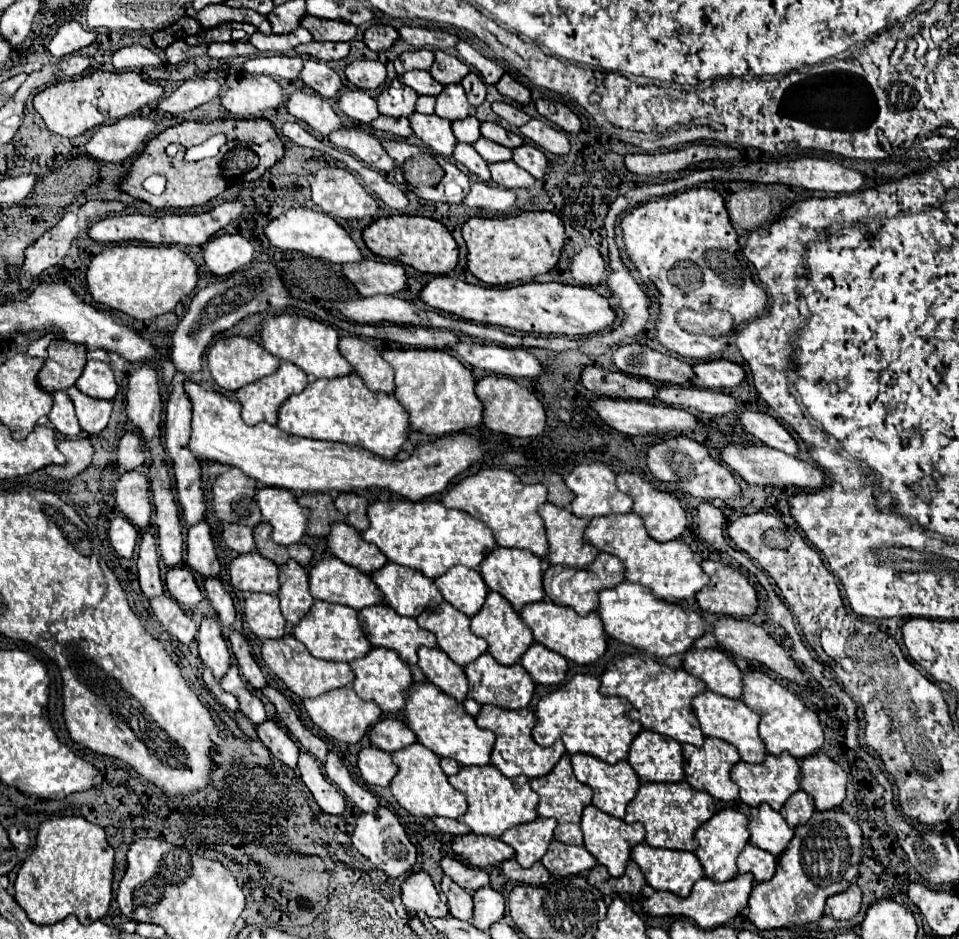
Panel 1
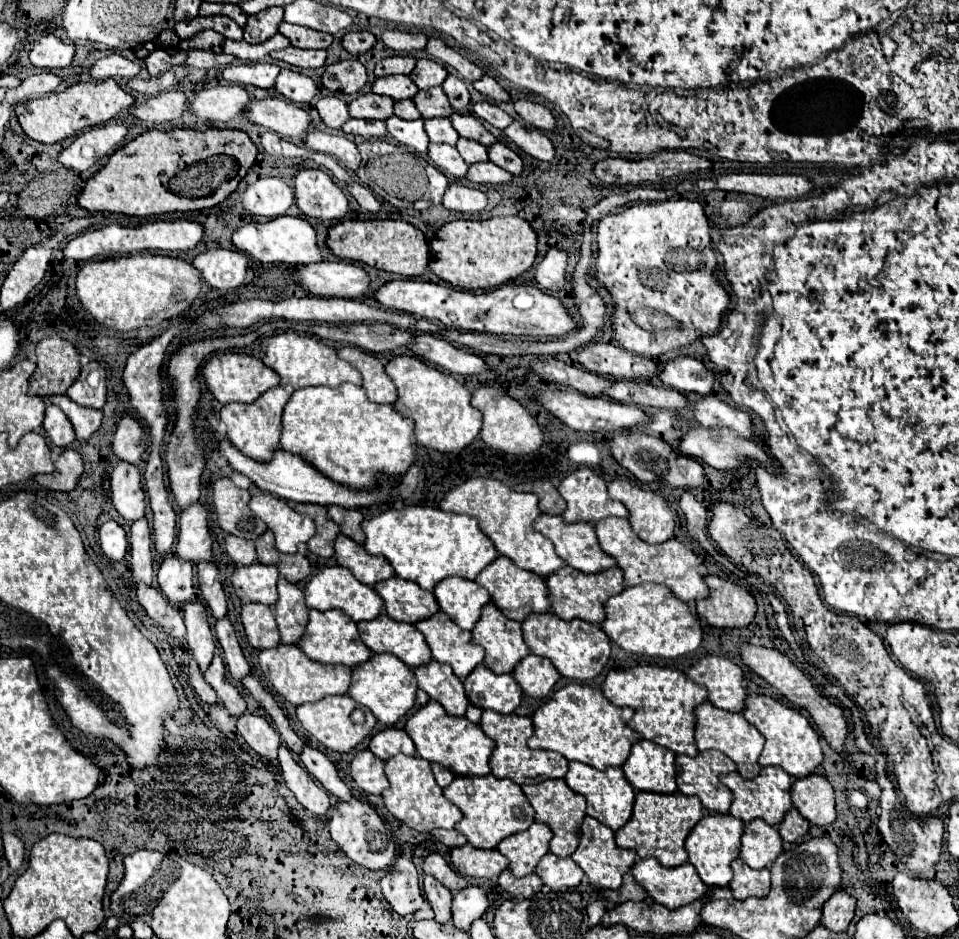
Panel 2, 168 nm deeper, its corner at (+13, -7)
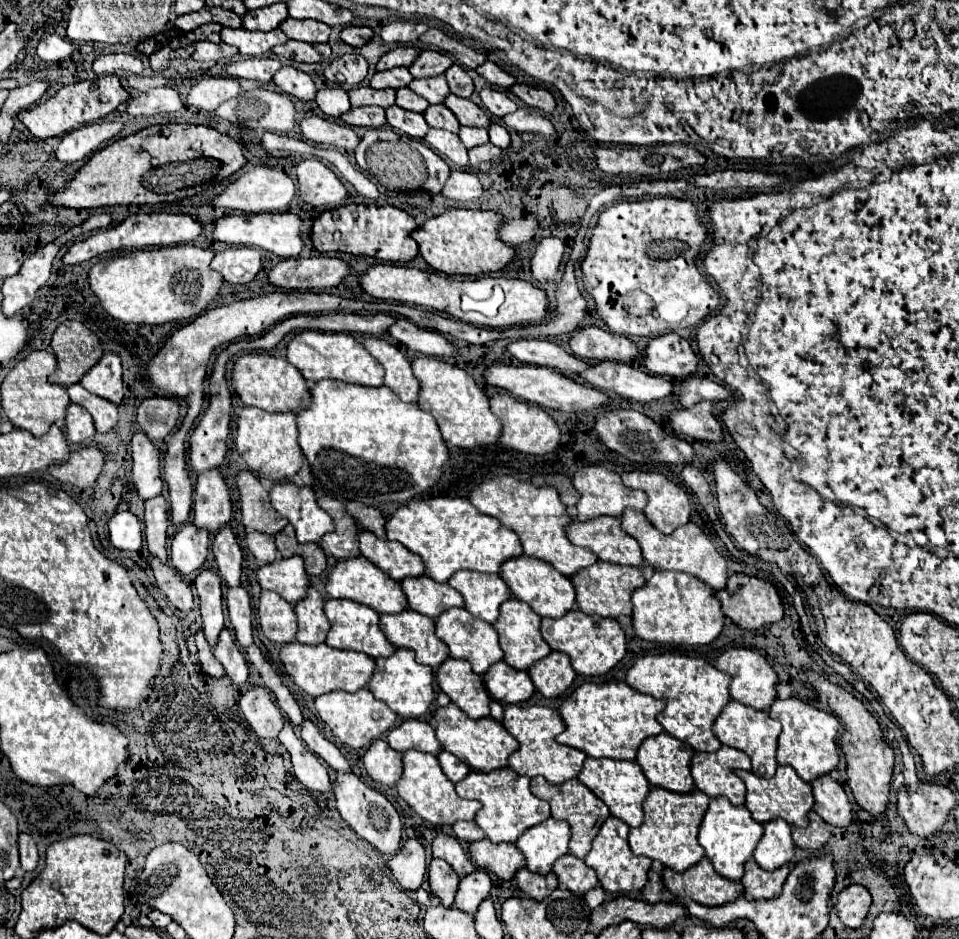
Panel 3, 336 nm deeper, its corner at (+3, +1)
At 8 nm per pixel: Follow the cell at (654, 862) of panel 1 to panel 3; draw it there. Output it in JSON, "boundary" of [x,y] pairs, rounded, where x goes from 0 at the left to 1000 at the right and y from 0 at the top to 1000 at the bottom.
{"boundary":[[[734,912],[715,929],[701,929],[692,924],[692,941],[707,956],[719,956],[734,965],[753,965],[767,958],[776,944],[747,931],[742,918]]]}

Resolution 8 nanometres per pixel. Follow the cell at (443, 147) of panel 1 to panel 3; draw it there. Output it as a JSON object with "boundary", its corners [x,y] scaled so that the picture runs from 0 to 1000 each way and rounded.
{"boundary":[[[405,113],[403,115],[403,130],[413,136],[415,141],[423,143],[423,145],[430,145],[434,149],[440,149],[440,145],[446,141],[446,132],[442,128],[440,121],[434,121],[434,119],[425,119],[417,113]]]}

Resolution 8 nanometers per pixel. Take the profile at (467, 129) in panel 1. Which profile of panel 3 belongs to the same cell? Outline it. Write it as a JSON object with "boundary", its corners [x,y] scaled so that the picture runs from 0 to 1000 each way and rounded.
{"boundary":[[[463,111],[446,113],[444,119],[442,119],[442,126],[444,126],[448,136],[465,136],[469,141],[478,141],[480,138],[480,130],[475,130],[473,121],[467,119],[467,115]]]}

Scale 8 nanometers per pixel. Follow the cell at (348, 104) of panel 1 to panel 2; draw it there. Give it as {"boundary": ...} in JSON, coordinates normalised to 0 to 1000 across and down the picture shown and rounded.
{"boundary":[[[350,102],[334,104],[332,111],[330,111],[330,117],[332,117],[334,126],[338,128],[338,132],[346,138],[355,138],[365,128],[363,111],[359,106],[350,104]]]}

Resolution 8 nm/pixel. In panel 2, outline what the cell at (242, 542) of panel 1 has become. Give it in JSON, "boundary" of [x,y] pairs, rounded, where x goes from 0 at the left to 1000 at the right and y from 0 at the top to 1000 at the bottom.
{"boundary":[[[236,571],[236,588],[248,603],[257,603],[267,599],[265,590],[265,577],[263,575],[252,575],[248,571]]]}

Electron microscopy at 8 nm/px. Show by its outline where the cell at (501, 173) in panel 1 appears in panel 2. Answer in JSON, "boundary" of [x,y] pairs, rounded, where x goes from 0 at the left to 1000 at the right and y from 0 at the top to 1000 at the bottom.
{"boundary":[[[501,173],[488,179],[486,190],[494,196],[530,196],[536,187],[513,173]]]}

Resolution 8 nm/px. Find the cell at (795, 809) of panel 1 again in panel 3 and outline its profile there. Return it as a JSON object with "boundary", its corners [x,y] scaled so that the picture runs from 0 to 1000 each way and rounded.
{"boundary":[[[845,865],[845,880],[843,882],[826,882],[828,899],[836,905],[855,905],[868,890],[868,882],[851,867]]]}

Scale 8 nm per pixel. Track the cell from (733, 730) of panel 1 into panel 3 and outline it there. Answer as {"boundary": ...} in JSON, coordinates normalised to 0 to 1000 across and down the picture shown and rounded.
{"boundary":[[[761,745],[757,750],[757,754],[753,756],[753,760],[747,765],[745,769],[745,780],[749,784],[749,788],[755,794],[761,797],[770,797],[774,801],[778,801],[784,809],[784,822],[792,829],[805,829],[811,812],[809,812],[809,794],[811,794],[811,784],[815,780],[815,771],[807,765],[801,763],[801,758],[795,756],[786,756],[782,752],[776,752],[772,748]]]}

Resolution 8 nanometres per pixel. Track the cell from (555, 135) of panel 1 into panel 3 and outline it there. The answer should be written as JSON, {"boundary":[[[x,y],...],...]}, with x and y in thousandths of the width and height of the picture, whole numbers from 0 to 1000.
{"boundary":[[[540,115],[538,119],[530,121],[523,126],[528,130],[528,134],[540,138],[540,141],[561,141],[567,145],[576,145],[578,143],[578,134],[571,126],[567,126],[563,119],[553,117],[553,115]]]}

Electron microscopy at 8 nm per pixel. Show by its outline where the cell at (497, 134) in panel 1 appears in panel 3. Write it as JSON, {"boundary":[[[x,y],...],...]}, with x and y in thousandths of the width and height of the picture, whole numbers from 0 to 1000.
{"boundary":[[[467,100],[461,111],[473,119],[473,124],[480,128],[482,134],[503,134],[503,136],[511,134],[511,126],[507,124],[507,119],[501,113],[496,113],[492,106]]]}

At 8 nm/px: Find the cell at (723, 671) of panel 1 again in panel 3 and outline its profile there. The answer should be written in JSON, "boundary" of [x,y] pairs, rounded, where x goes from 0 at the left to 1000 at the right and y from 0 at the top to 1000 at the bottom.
{"boundary":[[[761,690],[745,705],[745,709],[763,720],[763,728],[761,728],[763,745],[780,750],[782,754],[788,754],[788,756],[801,756],[805,748],[809,745],[811,718],[807,716],[807,711],[799,705],[799,701],[792,694],[780,692],[780,690]]]}

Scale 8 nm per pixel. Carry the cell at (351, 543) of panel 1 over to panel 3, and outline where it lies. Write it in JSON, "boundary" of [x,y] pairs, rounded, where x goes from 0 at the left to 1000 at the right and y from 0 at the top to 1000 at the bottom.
{"boundary":[[[375,567],[373,573],[377,592],[398,605],[403,611],[407,611],[407,616],[419,620],[425,613],[442,611],[442,599],[438,599],[438,592],[421,586],[417,577],[396,575],[388,567]]]}

